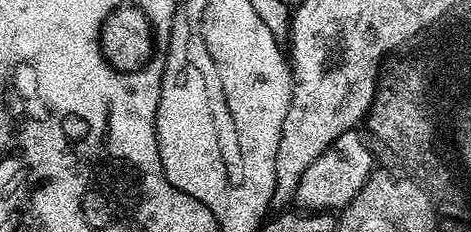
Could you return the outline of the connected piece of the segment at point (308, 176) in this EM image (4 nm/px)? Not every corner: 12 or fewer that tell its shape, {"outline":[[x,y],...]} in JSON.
{"outline":[[354,129],[305,168],[304,211],[342,211],[377,163]]}

